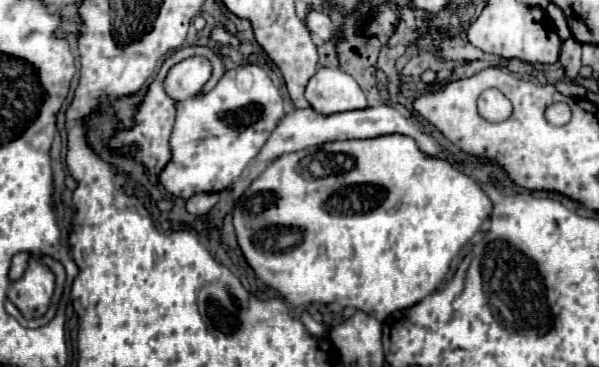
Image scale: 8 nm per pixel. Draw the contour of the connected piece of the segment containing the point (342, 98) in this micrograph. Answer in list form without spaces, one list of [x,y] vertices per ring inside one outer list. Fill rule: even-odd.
[[[328,67],[314,73],[306,87],[306,99],[318,113],[324,115],[368,107],[366,95],[358,83],[348,73]]]

